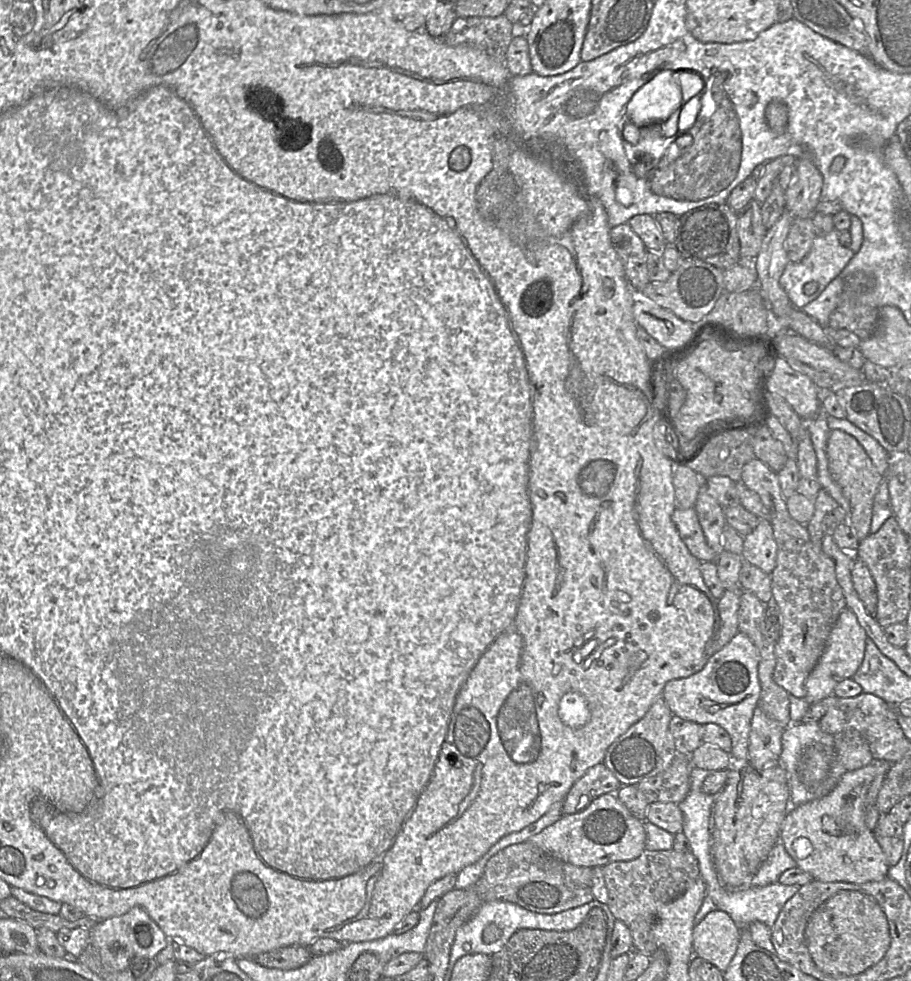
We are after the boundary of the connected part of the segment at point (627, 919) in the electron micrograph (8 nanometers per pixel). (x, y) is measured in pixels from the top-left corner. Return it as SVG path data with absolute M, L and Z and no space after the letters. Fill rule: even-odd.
M644 850L641 855L629 861L616 861L601 866L608 892L610 912L615 919L624 922L631 931L633 950L652 956L658 947L652 928L661 907L681 895L700 877L698 861L691 851Z

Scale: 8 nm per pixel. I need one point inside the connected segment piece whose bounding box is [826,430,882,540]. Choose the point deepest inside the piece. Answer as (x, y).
(850, 466)

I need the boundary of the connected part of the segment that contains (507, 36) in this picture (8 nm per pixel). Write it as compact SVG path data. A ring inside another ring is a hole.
M504 14L497 17L457 17L449 31L440 38L449 46L473 46L496 60L504 61L513 39L513 26Z

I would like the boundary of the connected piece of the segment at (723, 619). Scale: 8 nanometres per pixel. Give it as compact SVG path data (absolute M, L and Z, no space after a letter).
M738 585L725 590L723 596L718 599L720 631L712 649L715 650L721 645L725 646L740 631L738 628L738 610L743 591L746 590Z

